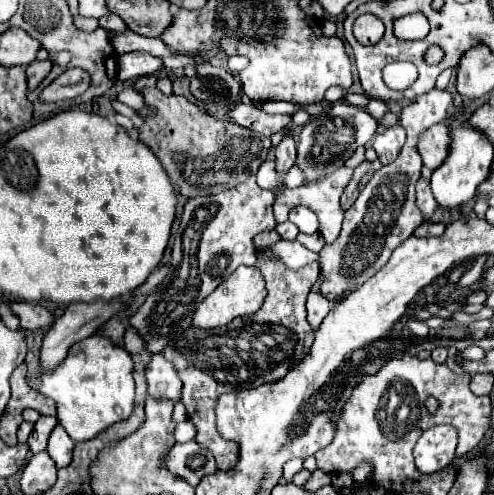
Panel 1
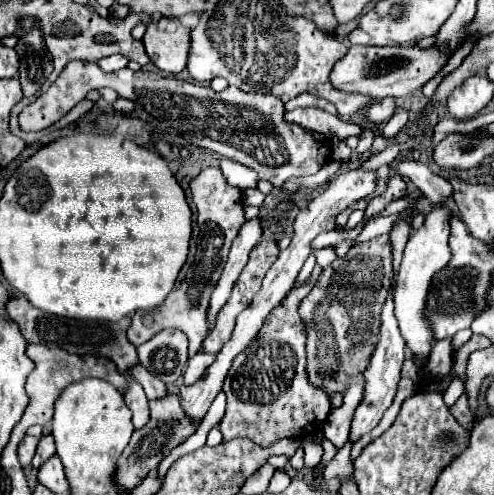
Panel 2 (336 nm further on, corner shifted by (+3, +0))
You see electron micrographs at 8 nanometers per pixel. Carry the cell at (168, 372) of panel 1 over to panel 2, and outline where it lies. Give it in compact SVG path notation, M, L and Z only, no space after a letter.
M161 330L137 348L139 362L165 384L175 382L187 366L187 336L181 330Z

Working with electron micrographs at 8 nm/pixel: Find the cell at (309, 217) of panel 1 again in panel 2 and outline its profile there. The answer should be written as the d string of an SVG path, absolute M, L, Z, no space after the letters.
M223 158L220 160L220 168L228 184L241 190L257 187L259 181L257 173L245 165Z

